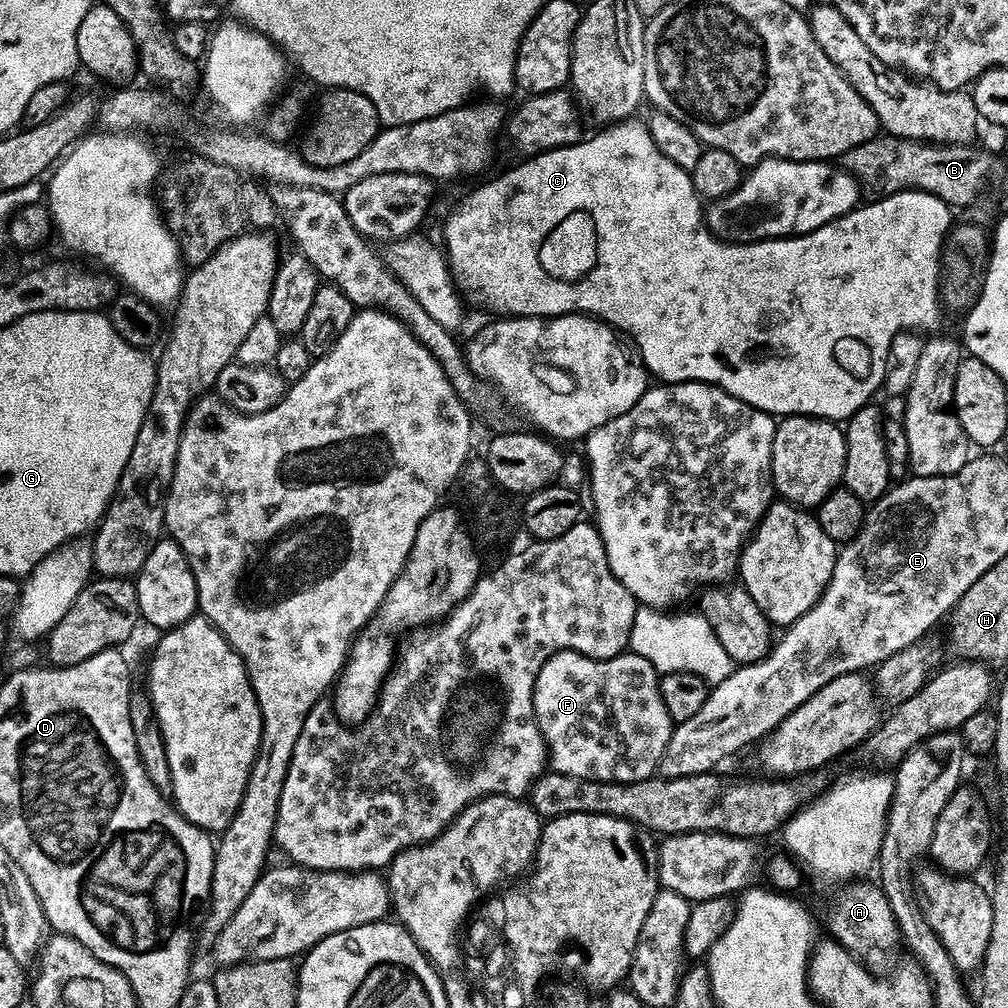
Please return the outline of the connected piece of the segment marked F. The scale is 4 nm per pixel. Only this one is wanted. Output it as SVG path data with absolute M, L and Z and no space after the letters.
M631 650L619 652L618 655L605 660L595 660L577 652L554 654L545 662L542 670L538 670L536 675L536 681L534 682L534 716L544 740L548 744L551 771L560 772L563 775L573 775L574 778L596 779L610 783L637 783L639 780L655 777L660 766L660 759L664 757L664 751L668 748L674 727L674 722L666 710L666 702L662 702L660 676L655 666L646 662L646 658L642 658L637 652Z

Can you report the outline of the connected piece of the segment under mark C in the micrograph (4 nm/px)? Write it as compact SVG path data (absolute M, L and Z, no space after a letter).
M629 118L626 120L617 120L616 123L610 124L599 129L601 132L597 136L589 138L581 138L577 144L568 144L565 148L552 148L548 152L538 152L535 156L521 159L521 164L517 168L512 168L509 172L504 172L501 176L496 176L493 180L485 182L481 188L476 188L448 218L448 225L444 228L444 240L448 243L446 247L446 260L450 265L452 279L459 291L462 293L463 299L469 305L485 304L490 311L496 312L492 314L503 314L505 317L513 316L565 316L571 312L579 312L581 316L595 316L598 320L603 320L605 324L612 325L617 333L625 334L634 343L640 347L639 359L642 361L645 369L653 377L656 376L657 381L664 384L686 384L695 382L698 384L712 384L722 391L730 393L734 398L738 398L742 402L746 402L751 408L757 408L763 412L767 412L773 418L783 418L785 416L819 416L822 420L831 420L833 422L847 421L849 416L853 416L859 408L865 407L869 403L868 400L877 391L881 391L884 382L884 373L887 370L888 348L891 346L891 339L896 334L905 330L923 330L922 328L936 328L940 324L940 308L942 309L941 287L942 287L942 249L946 244L946 237L949 235L950 229L953 227L954 215L953 209L942 198L938 198L929 192L918 192L909 190L907 192L896 192L892 196L881 196L873 199L873 204L867 202L861 203L859 206L847 212L844 216L839 216L836 220L831 220L829 224L822 225L821 228L815 228L813 232L805 232L803 236L785 236L775 240L753 240L751 244L737 244L722 240L718 236L712 235L712 231L708 229L706 223L706 212L702 207L700 195L694 190L690 172L683 169L682 166L676 165L666 155L662 154L658 146L655 145L654 138L651 137L647 123L640 118Z

